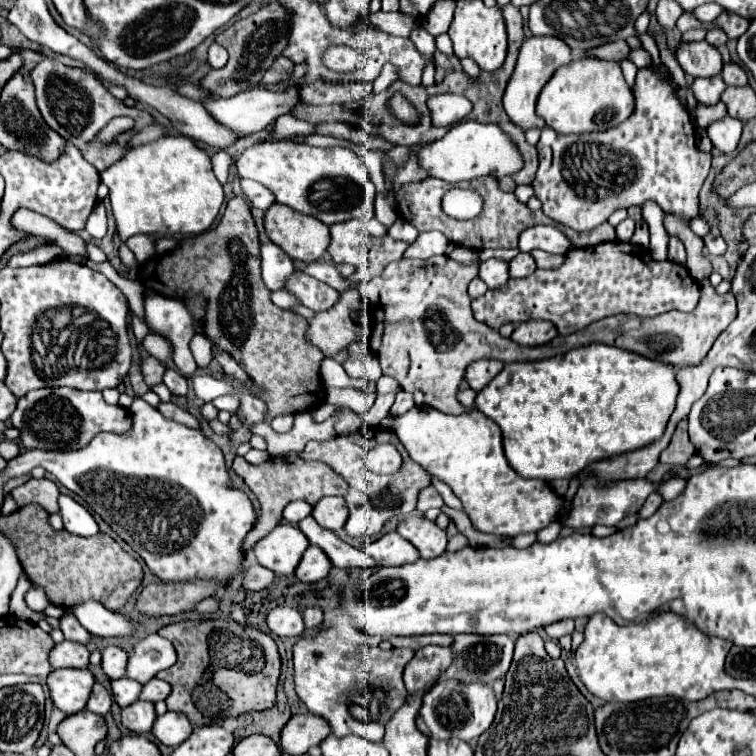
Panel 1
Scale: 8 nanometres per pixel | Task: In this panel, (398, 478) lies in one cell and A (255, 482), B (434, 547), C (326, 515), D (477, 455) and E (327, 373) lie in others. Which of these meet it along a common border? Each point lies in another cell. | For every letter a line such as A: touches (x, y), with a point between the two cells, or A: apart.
A: touches (329, 466)
B: touches (407, 515)
C: touches (348, 511)
D: touches (412, 458)
E: apart

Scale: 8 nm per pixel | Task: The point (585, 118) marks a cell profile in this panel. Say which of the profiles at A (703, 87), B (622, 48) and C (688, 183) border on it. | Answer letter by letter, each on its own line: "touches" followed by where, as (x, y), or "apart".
A: apart
B: touches (600, 58)
C: touches (598, 130)

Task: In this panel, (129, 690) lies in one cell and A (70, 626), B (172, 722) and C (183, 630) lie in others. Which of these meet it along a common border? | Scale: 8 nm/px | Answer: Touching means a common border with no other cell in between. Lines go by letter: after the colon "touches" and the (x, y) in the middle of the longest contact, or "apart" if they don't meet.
A: apart
B: apart
C: apart

